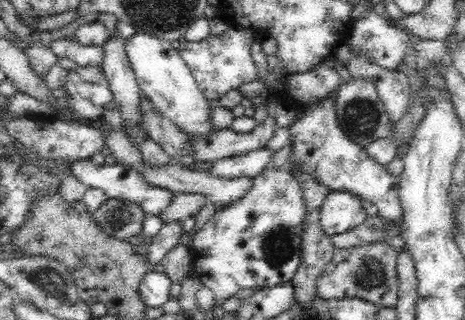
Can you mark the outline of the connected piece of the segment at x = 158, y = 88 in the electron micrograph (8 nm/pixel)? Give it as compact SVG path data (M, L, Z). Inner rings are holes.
M145 33L126 39L125 51L140 91L152 102L154 109L189 136L208 138L214 131L210 125L211 109L179 51L170 42Z

